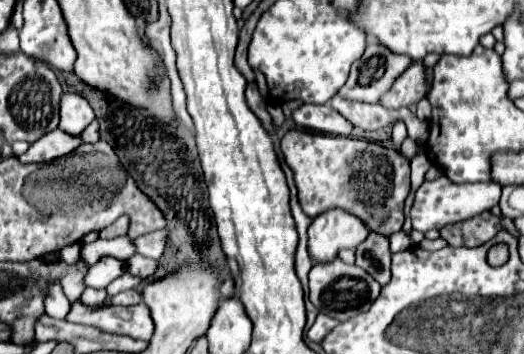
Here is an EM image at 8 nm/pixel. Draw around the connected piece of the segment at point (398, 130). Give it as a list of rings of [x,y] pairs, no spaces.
[[[397,121],[397,125],[393,125],[393,149],[401,151],[401,143],[407,137],[407,129],[403,121]]]

